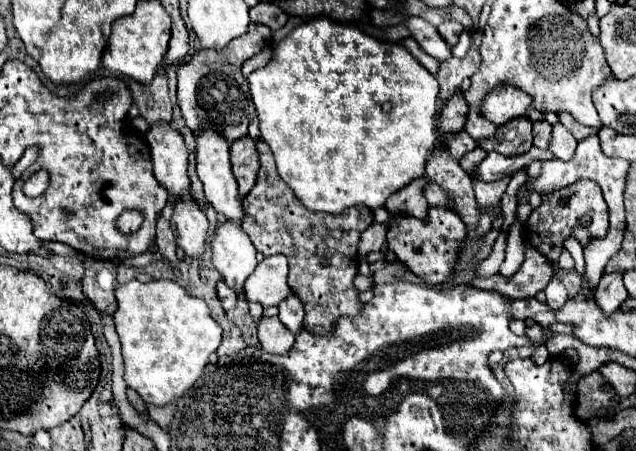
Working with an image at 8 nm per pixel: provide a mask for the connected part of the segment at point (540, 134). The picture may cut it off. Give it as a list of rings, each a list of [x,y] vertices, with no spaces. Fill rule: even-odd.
[[[537,121],[533,123],[533,145],[539,149],[547,149],[549,147],[549,137],[551,137],[551,125],[545,121]],[[539,127],[539,129],[535,129]]]

